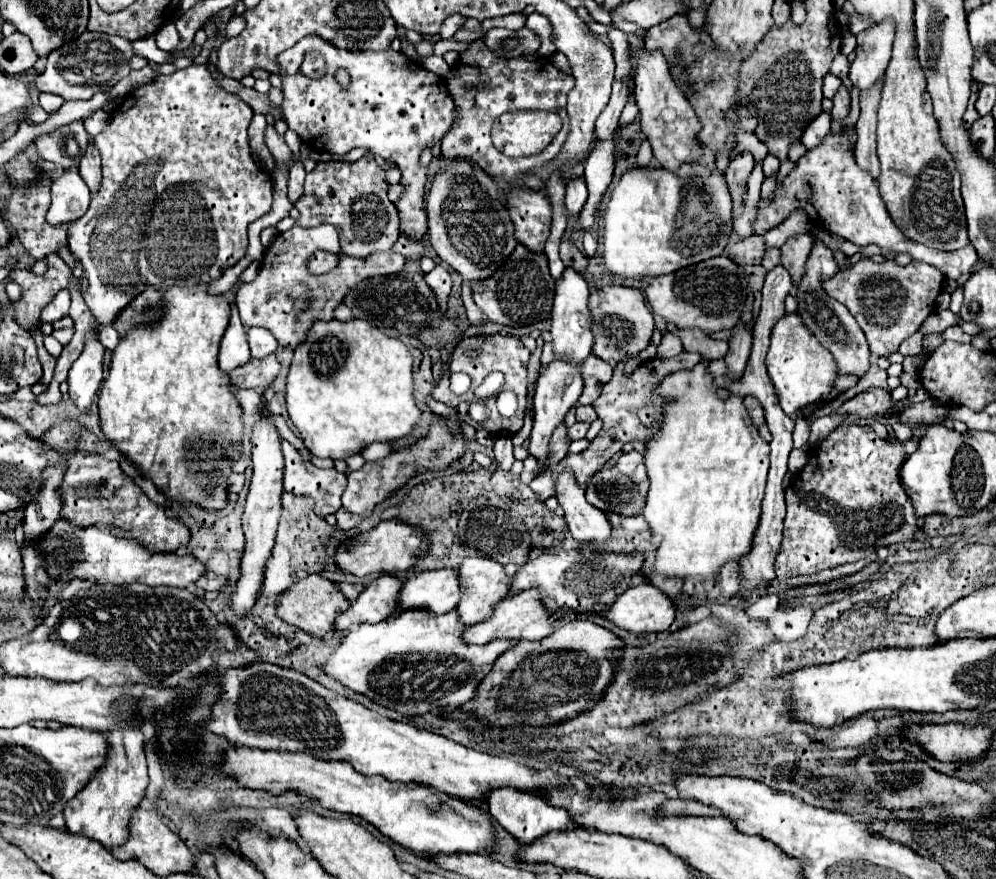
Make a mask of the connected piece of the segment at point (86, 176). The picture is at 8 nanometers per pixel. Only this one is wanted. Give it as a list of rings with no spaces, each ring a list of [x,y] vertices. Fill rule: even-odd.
[[[93,140],[89,142],[89,146],[87,146],[87,150],[81,158],[79,174],[87,182],[91,192],[95,192],[99,188],[99,182],[101,182],[101,156],[99,156],[99,150],[95,148]]]

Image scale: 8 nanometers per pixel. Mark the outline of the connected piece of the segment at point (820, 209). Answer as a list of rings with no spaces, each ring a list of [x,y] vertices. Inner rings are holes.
[[[845,128],[839,134],[827,134],[827,138],[819,146],[807,150],[807,154],[797,160],[797,166],[779,182],[771,198],[759,200],[757,216],[753,220],[753,232],[769,232],[771,228],[787,220],[793,210],[803,210],[809,220],[813,220],[819,228],[823,226],[827,232],[837,234],[857,246],[877,244],[879,248],[907,252],[913,256],[913,260],[921,260],[935,266],[951,280],[957,280],[959,274],[971,272],[977,264],[977,252],[973,246],[965,246],[955,252],[935,252],[927,246],[911,242],[909,238],[903,238],[903,234],[895,230],[895,224],[887,216],[887,208],[883,206],[883,200],[879,196],[877,182],[855,162],[851,138]]]

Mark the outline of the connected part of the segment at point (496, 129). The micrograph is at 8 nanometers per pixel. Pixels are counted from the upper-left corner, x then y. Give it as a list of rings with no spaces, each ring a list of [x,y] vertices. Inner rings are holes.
[[[517,110],[505,112],[493,122],[493,146],[507,156],[531,156],[545,150],[563,120],[557,112],[547,110]]]

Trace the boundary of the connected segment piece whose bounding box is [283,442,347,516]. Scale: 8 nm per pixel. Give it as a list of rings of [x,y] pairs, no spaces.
[[[283,442],[283,456],[285,490],[311,498],[317,510],[325,510],[325,516],[335,514],[341,508],[341,494],[347,488],[347,476],[335,468],[323,470],[313,466],[289,442]]]

